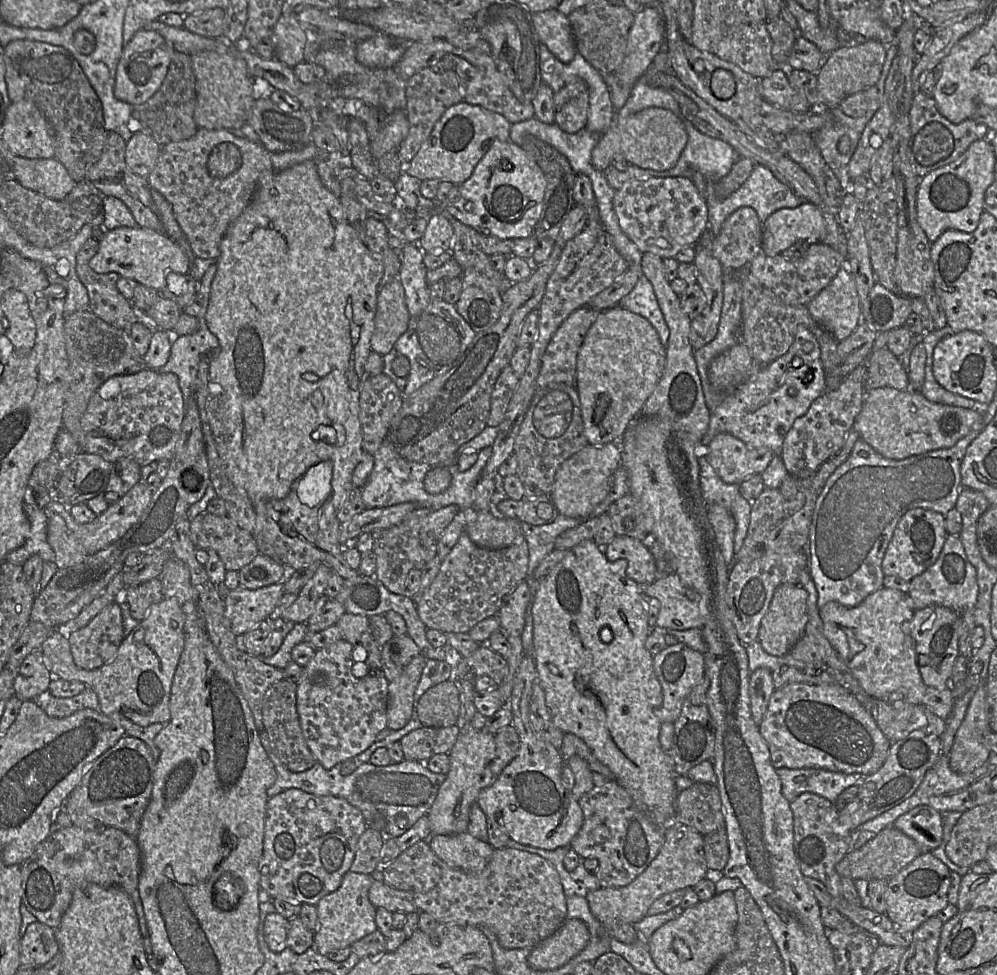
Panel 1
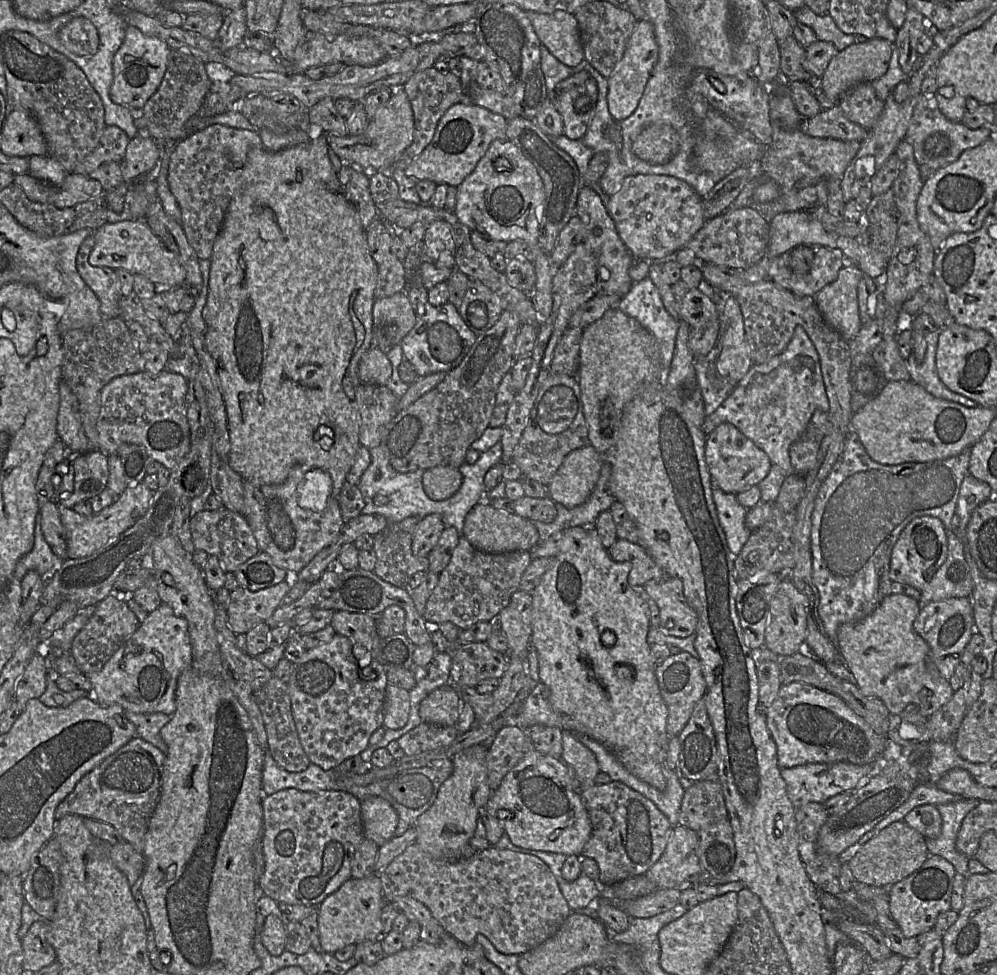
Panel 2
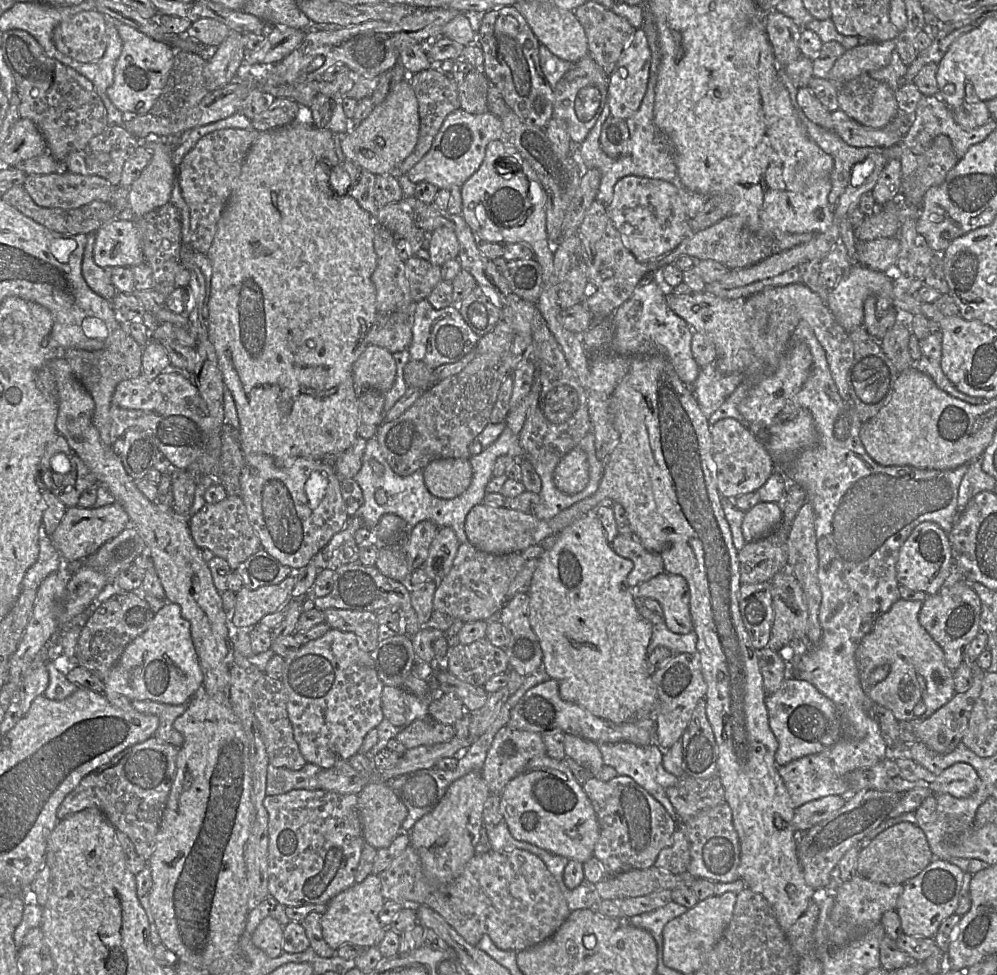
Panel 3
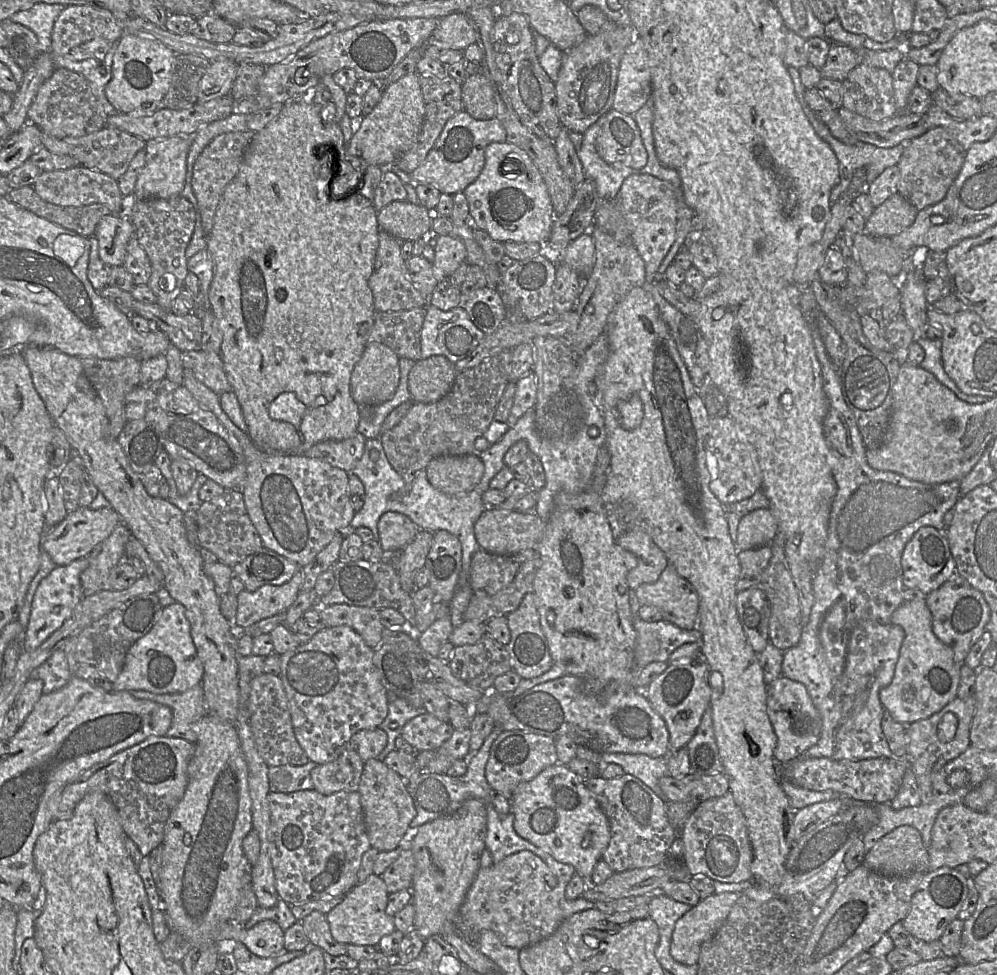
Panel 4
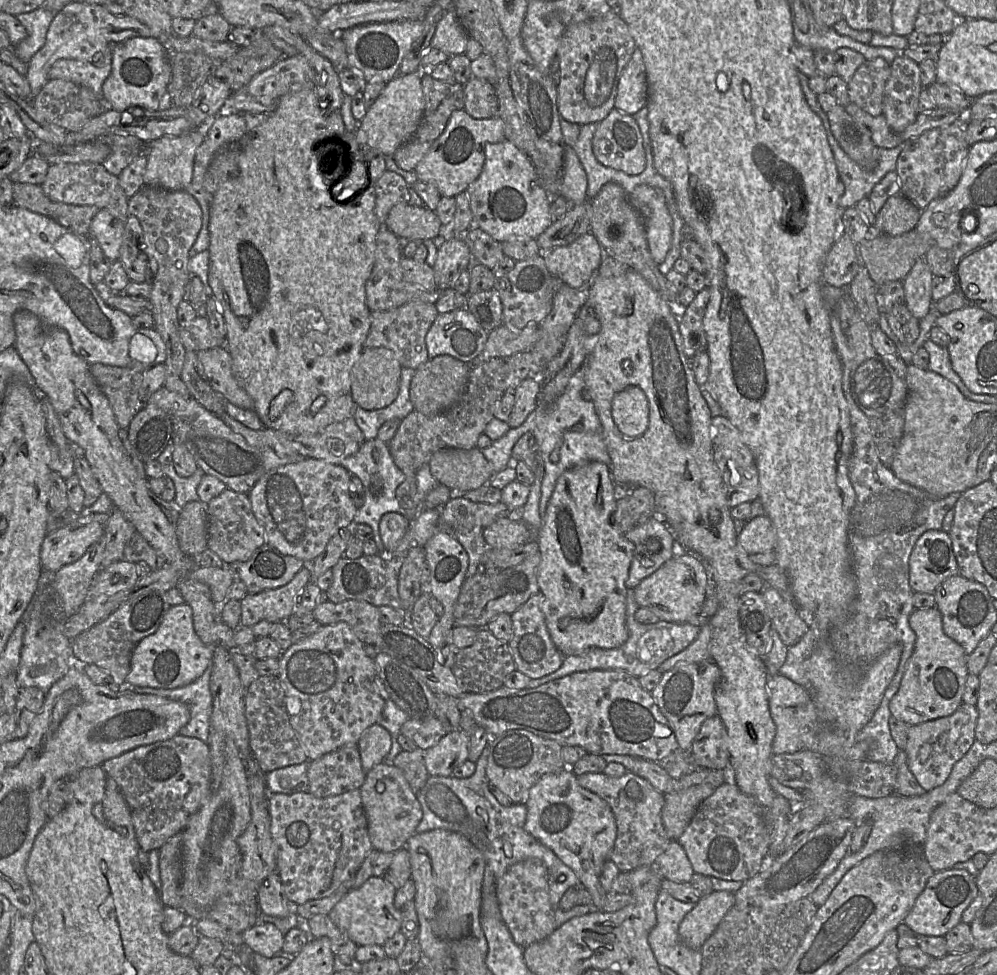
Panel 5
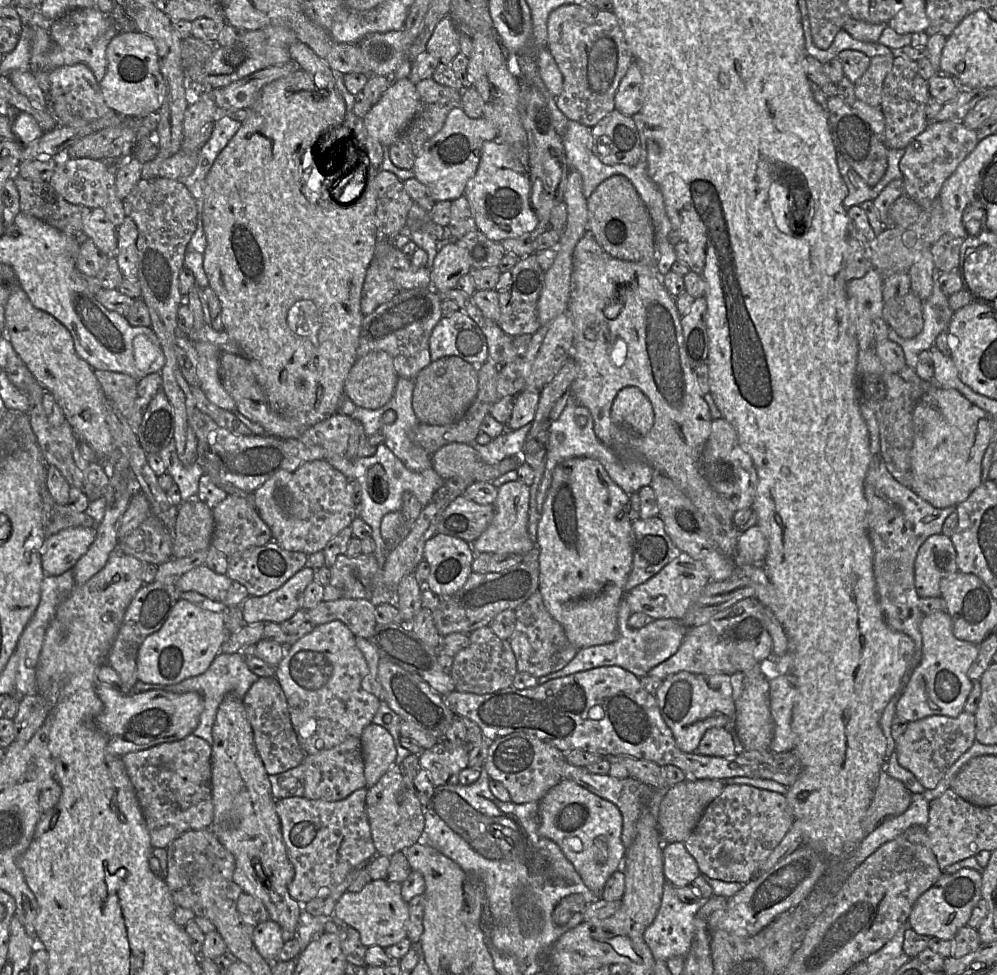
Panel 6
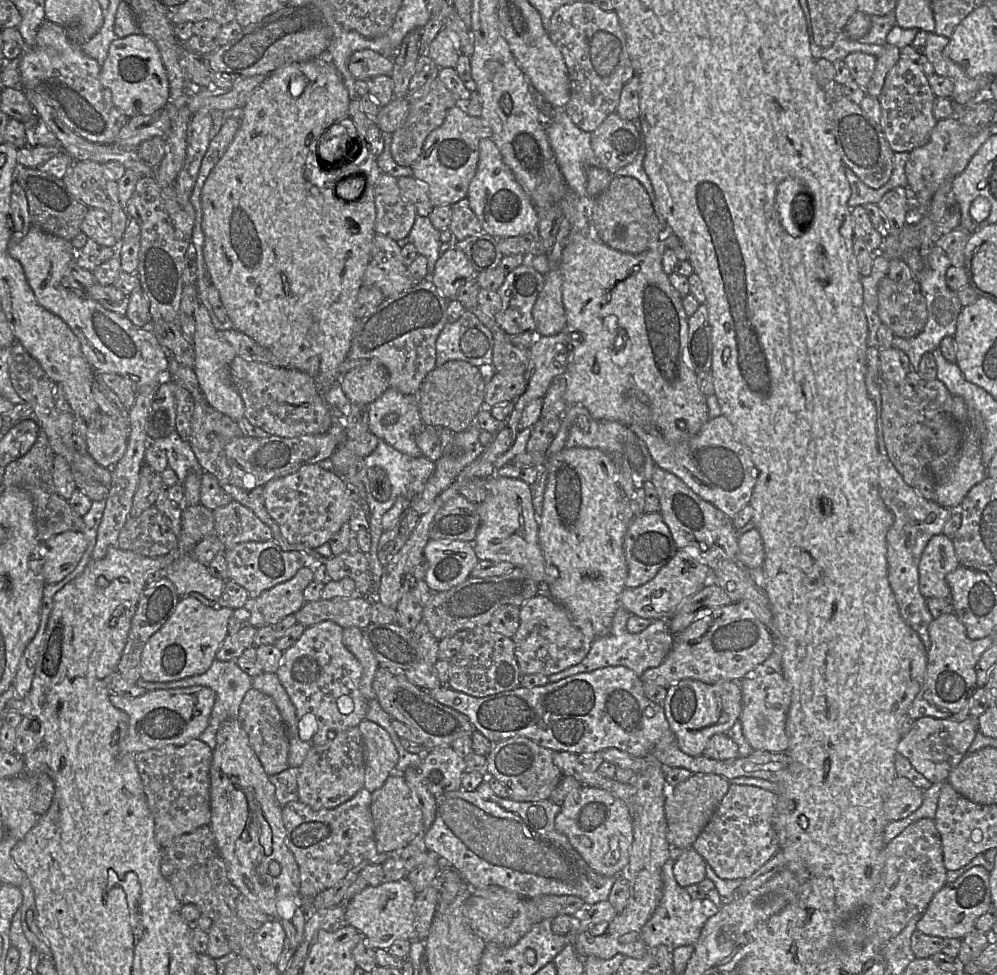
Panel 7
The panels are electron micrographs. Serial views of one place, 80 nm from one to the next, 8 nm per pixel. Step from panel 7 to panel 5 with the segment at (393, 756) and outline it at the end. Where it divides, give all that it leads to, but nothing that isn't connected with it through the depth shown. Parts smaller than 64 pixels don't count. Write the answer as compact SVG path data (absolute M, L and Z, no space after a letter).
M378 724L371 725L362 733L358 741L358 750L365 775L374 766L385 761L391 744L390 733Z

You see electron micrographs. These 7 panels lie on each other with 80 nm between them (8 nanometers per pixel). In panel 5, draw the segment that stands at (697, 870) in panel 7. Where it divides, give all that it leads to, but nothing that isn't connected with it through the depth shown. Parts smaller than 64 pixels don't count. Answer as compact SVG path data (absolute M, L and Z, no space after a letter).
M672 840L666 850L657 858L655 866L664 879L679 883L691 881L694 870L692 864L677 840Z

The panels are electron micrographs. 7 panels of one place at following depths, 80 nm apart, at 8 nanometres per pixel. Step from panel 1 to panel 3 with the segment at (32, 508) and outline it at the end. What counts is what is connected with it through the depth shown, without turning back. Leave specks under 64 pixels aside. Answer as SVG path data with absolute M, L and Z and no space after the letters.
M43 525L38 530L39 555L37 561L26 571L21 582L21 591L38 589L40 583L63 566L60 554L54 548Z

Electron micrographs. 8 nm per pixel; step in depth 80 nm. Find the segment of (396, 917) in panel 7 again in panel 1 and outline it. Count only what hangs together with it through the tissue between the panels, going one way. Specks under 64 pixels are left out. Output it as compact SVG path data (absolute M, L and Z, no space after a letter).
M348 871L341 885L334 892L324 896L316 904L317 925L313 945L319 954L327 956L330 952L350 947L354 942L377 930L376 907L369 900L369 889L375 874L360 874Z

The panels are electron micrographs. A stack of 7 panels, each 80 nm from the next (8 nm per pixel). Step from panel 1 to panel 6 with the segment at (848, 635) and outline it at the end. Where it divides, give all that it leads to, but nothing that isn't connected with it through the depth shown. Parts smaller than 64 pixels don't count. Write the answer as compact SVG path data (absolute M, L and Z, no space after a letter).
M946 611L925 614L919 628L922 634L922 657L912 672L908 670L903 676L903 690L896 704L896 715L908 723L933 715L957 717L964 711L964 705L973 686L968 670L978 655L979 645L959 640L954 636L952 619Z

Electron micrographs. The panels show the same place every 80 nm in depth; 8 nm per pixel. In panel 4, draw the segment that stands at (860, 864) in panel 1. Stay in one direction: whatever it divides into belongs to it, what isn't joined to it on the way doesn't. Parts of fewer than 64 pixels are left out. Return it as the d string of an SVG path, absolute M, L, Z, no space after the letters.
M902 825L882 838L866 852L862 863L868 869L886 876L902 877L914 873L927 873L930 870L928 849L920 832L913 826Z

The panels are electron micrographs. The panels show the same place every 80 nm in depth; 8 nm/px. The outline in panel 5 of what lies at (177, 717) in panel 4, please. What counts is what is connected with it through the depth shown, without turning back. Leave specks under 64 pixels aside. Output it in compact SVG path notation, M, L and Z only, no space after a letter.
M209 664L199 678L182 687L163 689L129 684L126 684L126 686L139 694L153 694L187 704L190 710L190 719L180 729L179 734L208 742L213 707L213 699L209 686L210 677L211 664Z

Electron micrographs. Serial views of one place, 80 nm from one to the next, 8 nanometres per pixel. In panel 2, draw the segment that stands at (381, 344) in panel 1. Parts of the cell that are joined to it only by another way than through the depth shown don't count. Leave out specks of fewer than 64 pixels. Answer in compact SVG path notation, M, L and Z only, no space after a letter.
M403 291L392 296L375 299L372 313L374 328L383 329L389 325L396 326L391 348L400 344L415 325L413 308L406 292Z

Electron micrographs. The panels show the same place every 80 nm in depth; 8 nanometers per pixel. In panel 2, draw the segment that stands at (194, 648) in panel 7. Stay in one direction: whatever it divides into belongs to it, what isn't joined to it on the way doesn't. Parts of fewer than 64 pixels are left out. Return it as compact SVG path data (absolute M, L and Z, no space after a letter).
M166 603L150 612L129 639L121 645L105 665L96 672L84 673L92 684L95 700L102 707L120 705L125 712L156 713L173 715L177 680L182 671L192 666L193 656L188 622L174 614Z

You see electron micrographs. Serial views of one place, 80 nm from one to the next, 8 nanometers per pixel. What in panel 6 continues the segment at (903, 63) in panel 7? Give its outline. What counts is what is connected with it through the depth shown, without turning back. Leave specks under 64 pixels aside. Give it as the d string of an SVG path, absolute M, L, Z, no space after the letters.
M900 52L895 53L893 66L884 80L881 95L881 110L885 118L885 144L889 149L905 149L929 126L925 107L930 97L928 81L921 77L917 61L906 58Z

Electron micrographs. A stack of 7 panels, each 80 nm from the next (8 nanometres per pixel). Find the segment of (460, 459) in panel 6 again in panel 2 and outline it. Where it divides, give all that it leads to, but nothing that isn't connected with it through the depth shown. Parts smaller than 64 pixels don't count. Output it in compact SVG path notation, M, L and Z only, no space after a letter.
M435 466L424 471L423 489L427 496L436 501L453 496L461 487L463 476L458 468Z

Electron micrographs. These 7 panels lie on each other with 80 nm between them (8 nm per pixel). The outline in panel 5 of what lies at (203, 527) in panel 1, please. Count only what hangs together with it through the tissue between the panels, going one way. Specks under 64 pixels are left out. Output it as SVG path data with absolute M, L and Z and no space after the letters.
M224 490L206 504L207 546L216 553L225 564L246 561L265 544L265 529L257 521L248 494Z

